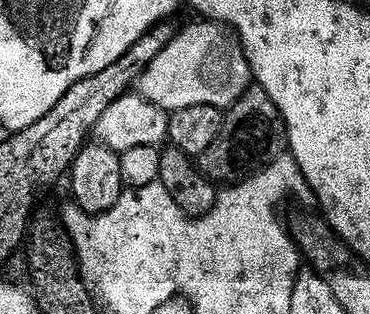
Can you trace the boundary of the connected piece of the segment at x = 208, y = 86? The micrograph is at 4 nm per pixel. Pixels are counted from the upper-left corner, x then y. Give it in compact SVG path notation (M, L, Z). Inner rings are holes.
M195 21L180 30L157 53L153 65L145 69L137 84L138 94L168 113L193 105L213 105L229 109L253 85L251 66L239 36L225 23Z

